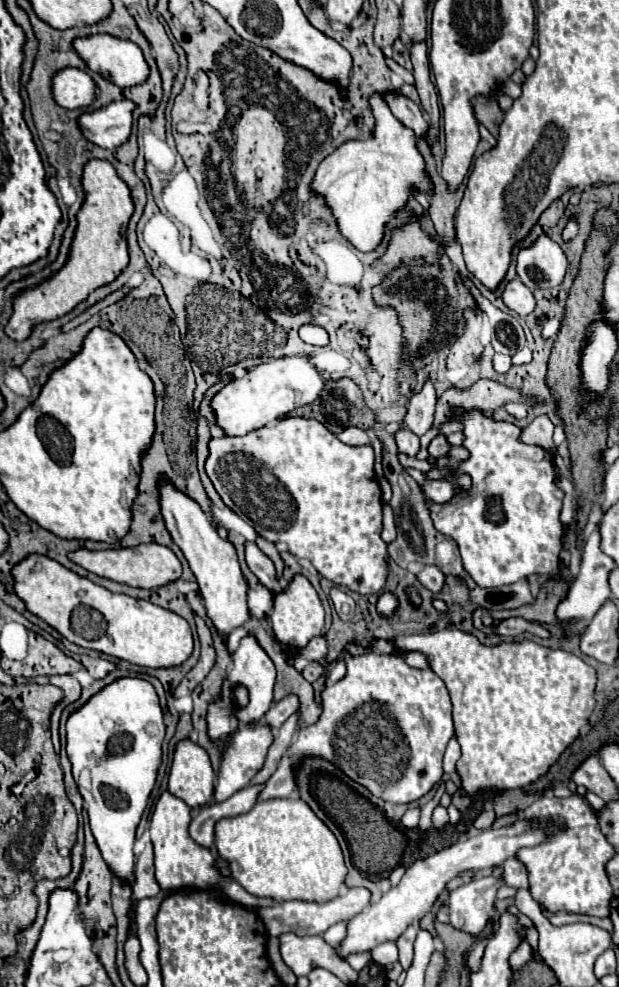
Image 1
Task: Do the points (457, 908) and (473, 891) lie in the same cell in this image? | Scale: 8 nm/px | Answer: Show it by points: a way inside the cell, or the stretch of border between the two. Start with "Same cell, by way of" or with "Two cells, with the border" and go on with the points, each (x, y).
Same cell, by way of (467, 902)

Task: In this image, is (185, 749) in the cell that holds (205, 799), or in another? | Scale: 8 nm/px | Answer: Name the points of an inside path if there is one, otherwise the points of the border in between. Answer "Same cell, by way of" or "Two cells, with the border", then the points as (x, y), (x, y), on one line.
Same cell, by way of (206, 798), (206, 773)

